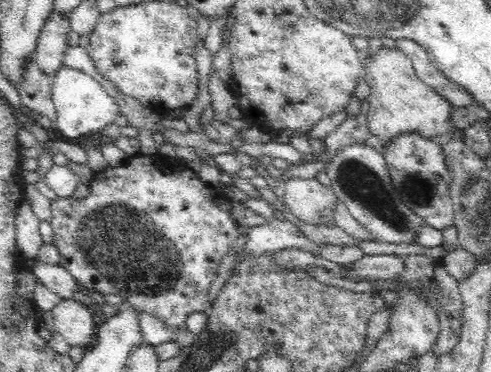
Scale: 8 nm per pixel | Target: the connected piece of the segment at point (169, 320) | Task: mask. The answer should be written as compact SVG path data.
M132 151L132 155L122 165L111 166L105 168L101 172L97 172L90 183L90 195L84 199L74 199L74 197L57 198L52 201L53 216L51 217L51 226L55 233L53 244L56 245L60 258L58 265L65 267L77 281L78 285L88 293L93 295L105 295L113 293L120 295L125 299L126 304L140 309L162 319L172 329L178 333L175 342L179 349L191 346L197 339L186 325L186 315L194 312L207 312L211 309L210 303L210 285L216 279L216 271L220 267L222 257L227 254L232 244L236 242L237 237L240 235L238 232L238 224L230 215L230 200L220 191L208 188L199 178L199 174L194 170L186 167L186 165L179 165L168 160L166 157L161 156L159 153L151 156L142 156Z

